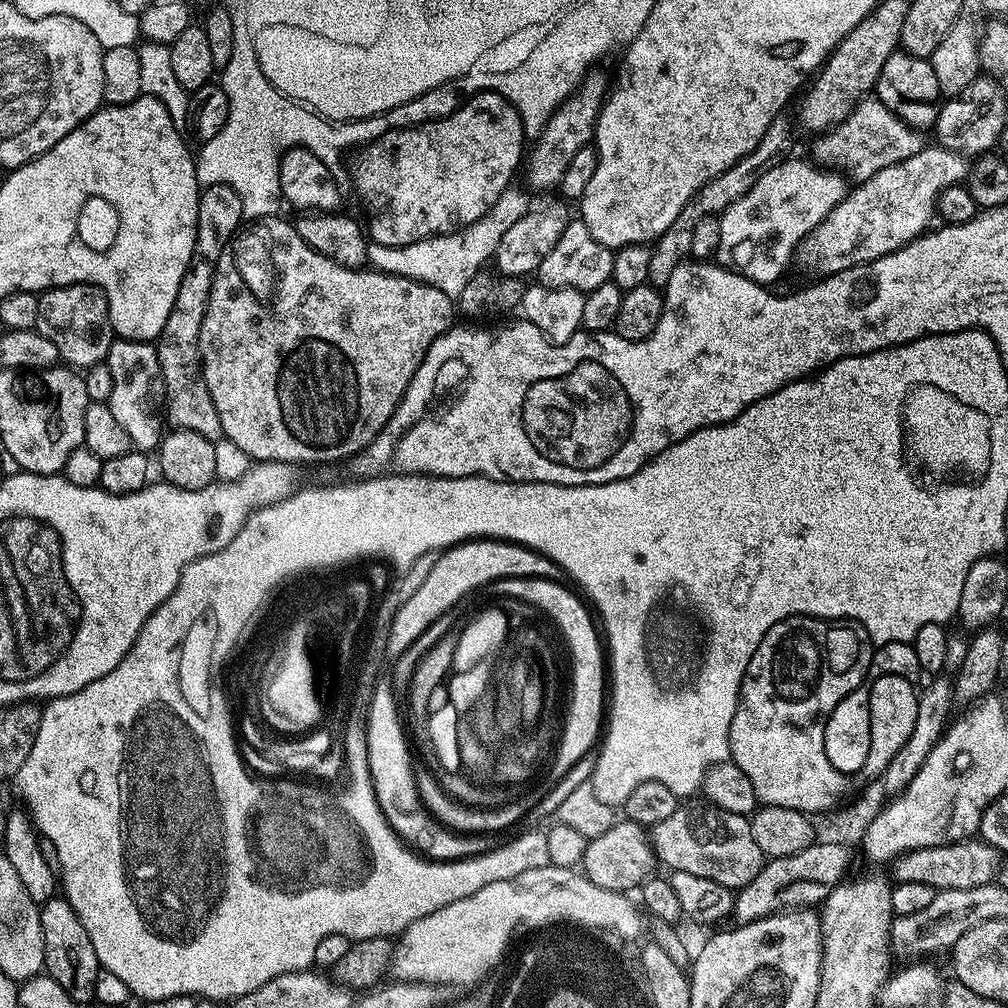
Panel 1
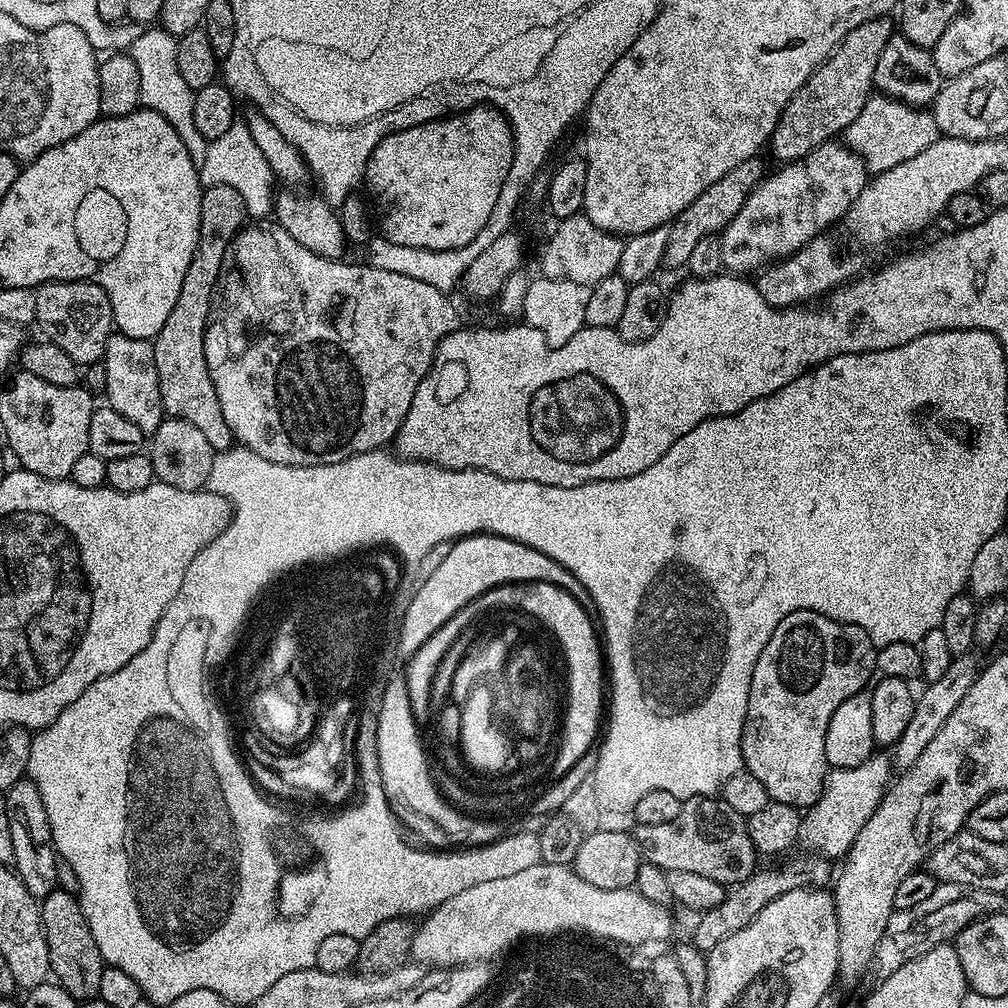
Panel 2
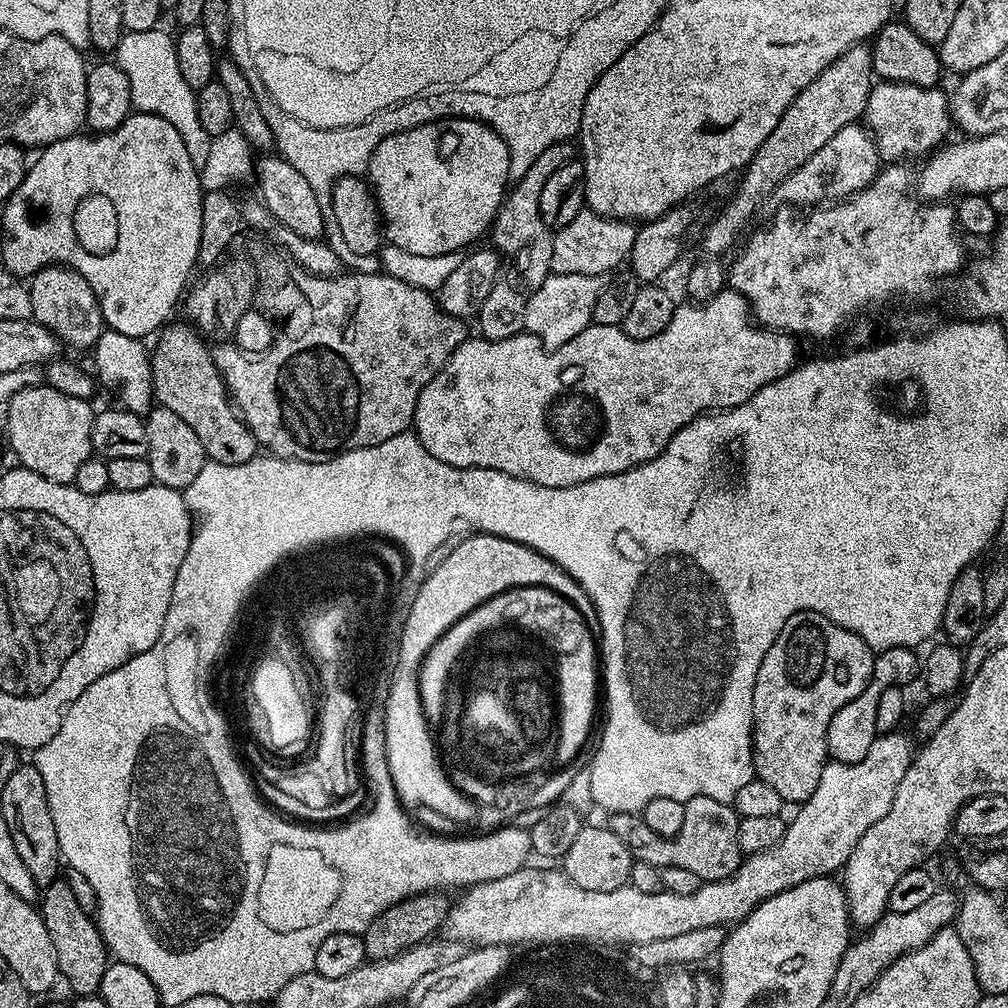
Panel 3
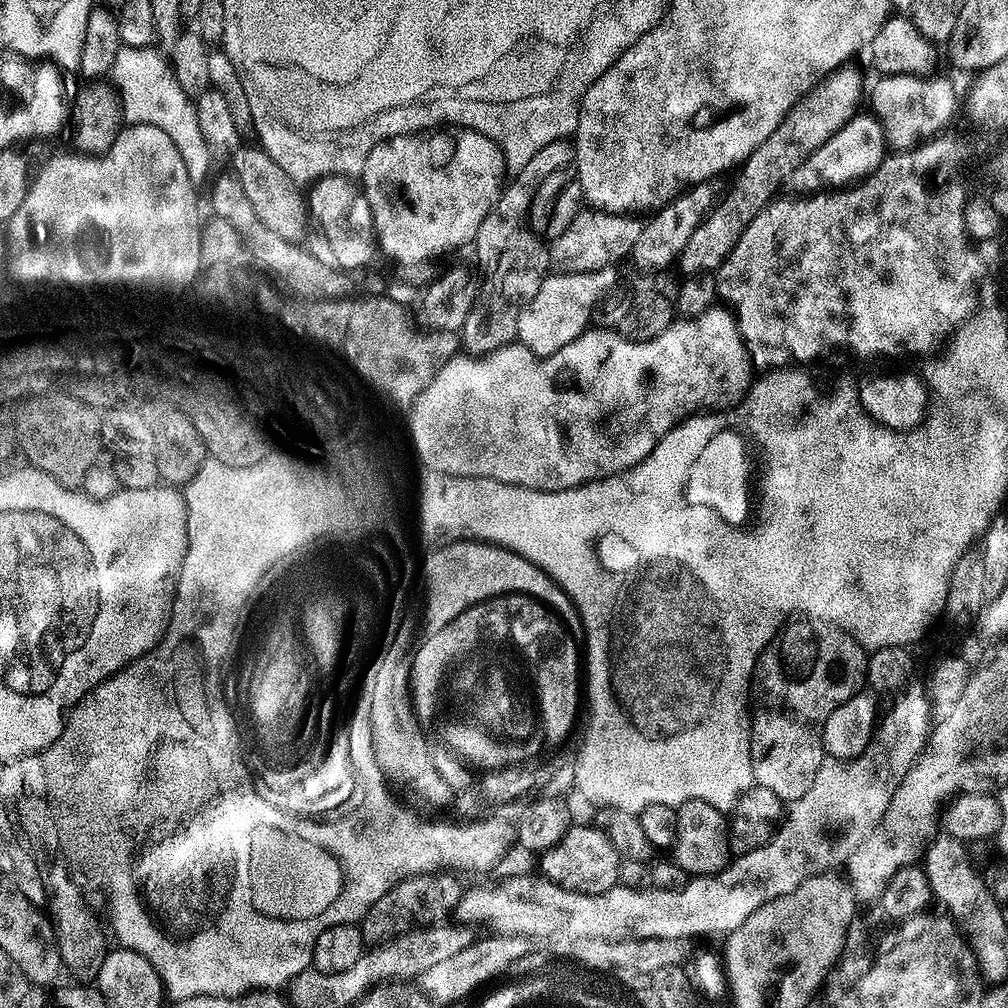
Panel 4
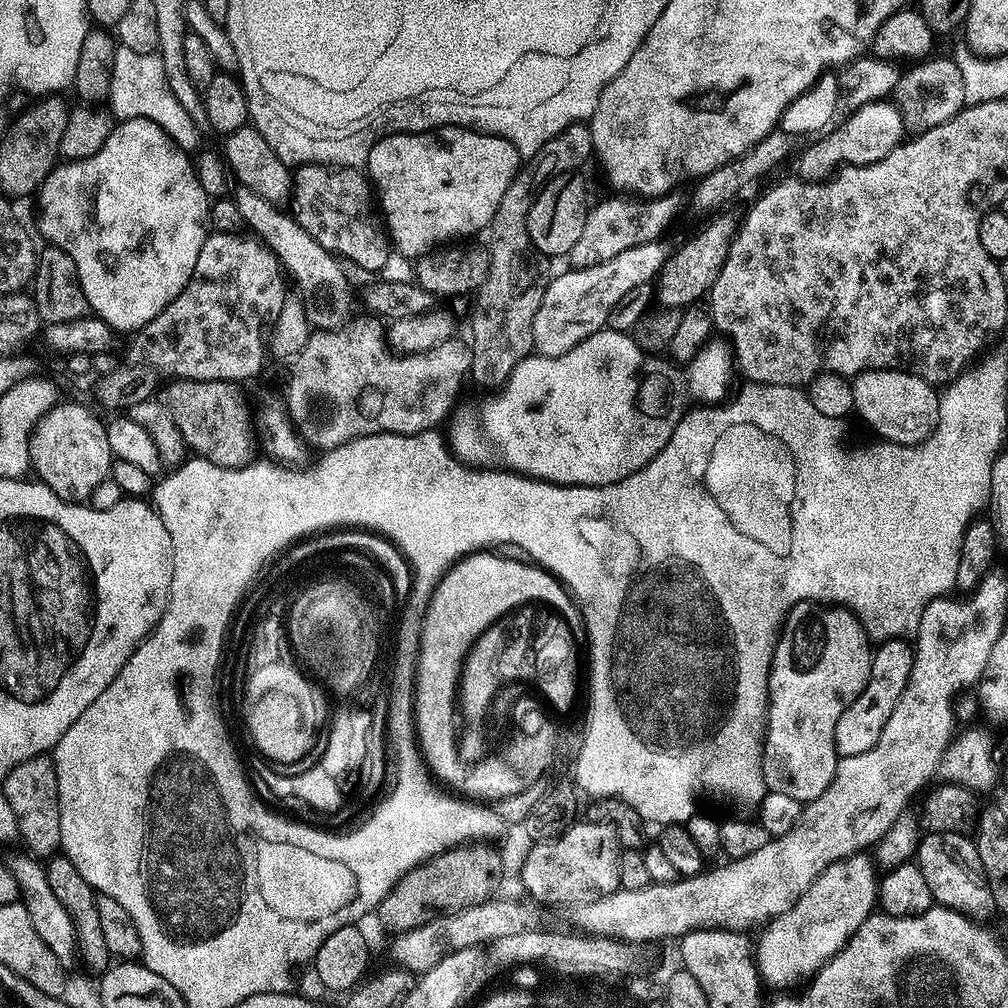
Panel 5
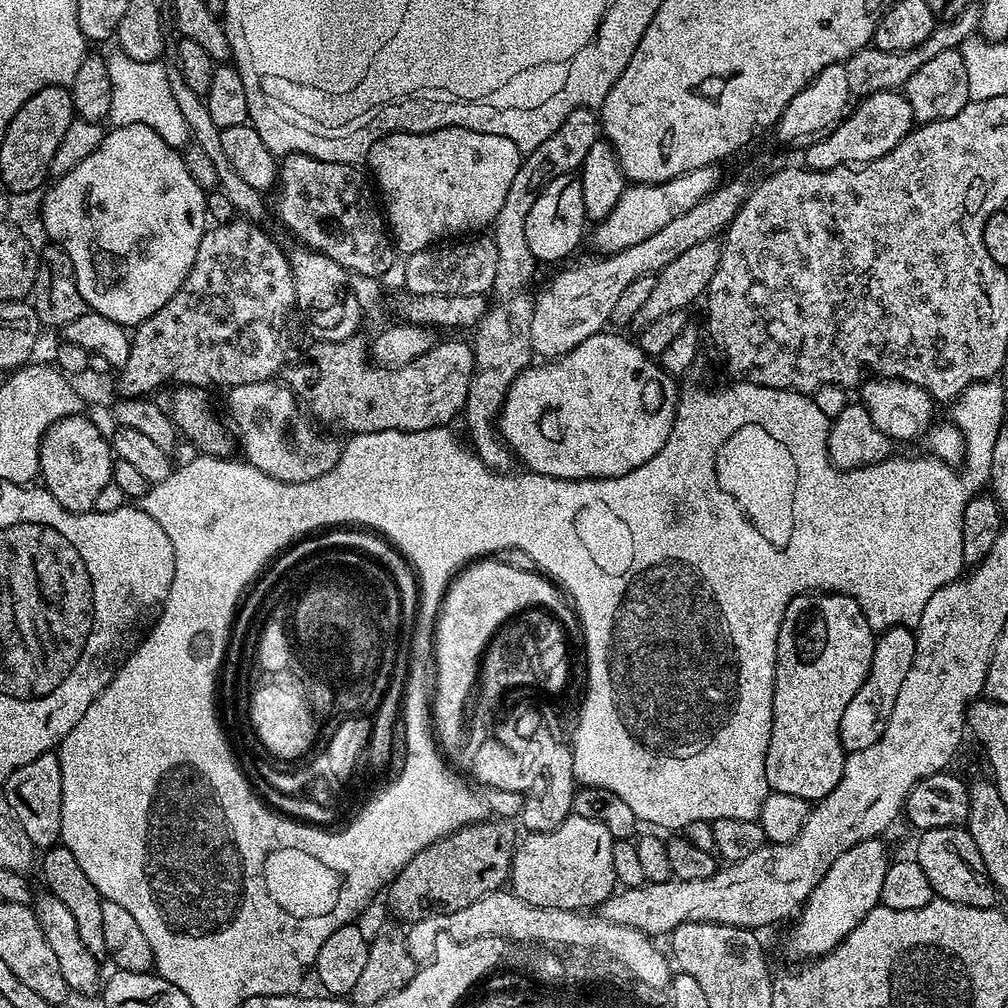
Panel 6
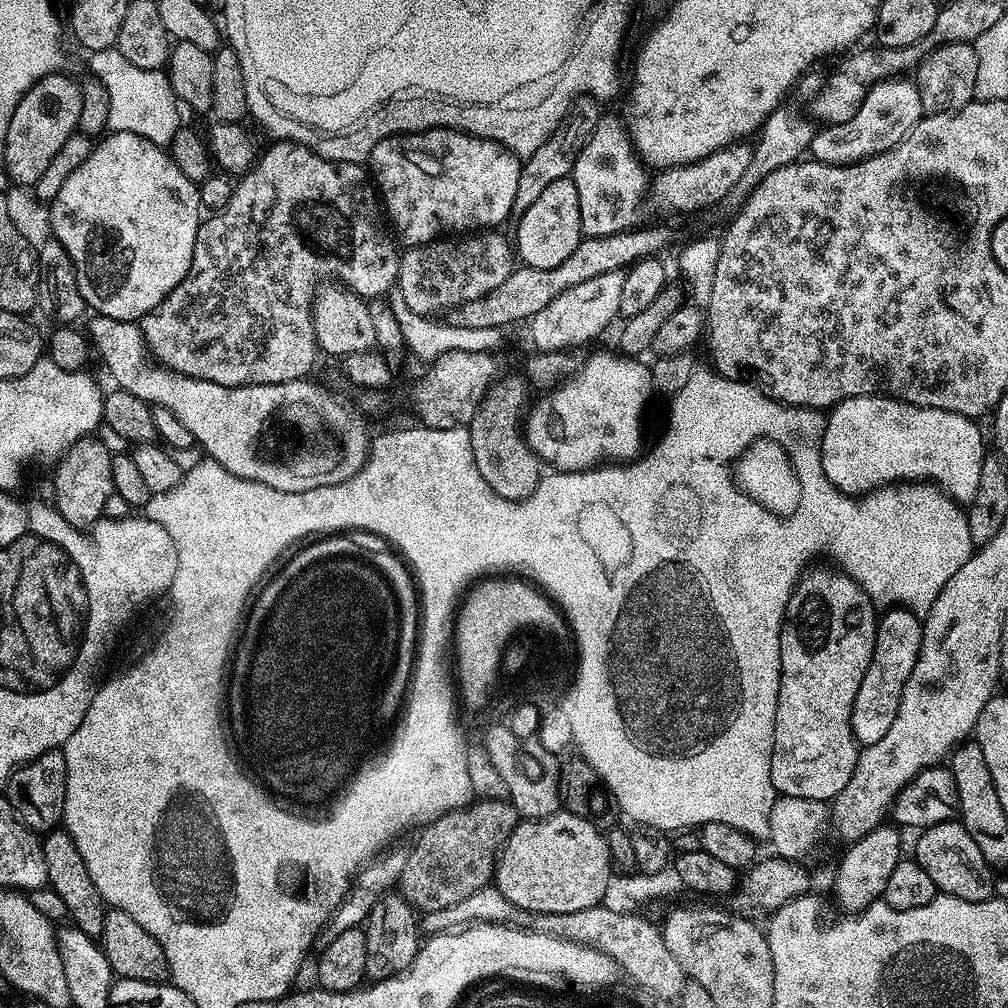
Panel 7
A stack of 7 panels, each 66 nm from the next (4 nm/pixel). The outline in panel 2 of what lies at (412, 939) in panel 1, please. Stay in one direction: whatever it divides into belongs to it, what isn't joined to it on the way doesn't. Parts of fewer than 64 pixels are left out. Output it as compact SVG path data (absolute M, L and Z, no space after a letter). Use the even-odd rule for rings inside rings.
M541 862L506 878L478 882L433 908L419 921L411 959L433 969L479 964L520 932L589 932L616 944L656 944L672 932L668 911L665 905L642 898L635 887L598 890L569 865Z

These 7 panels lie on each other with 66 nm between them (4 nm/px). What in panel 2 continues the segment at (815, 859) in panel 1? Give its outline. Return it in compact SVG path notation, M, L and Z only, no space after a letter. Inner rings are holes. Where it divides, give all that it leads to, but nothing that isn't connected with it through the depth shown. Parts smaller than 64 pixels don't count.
M824 858L820 860L796 860L790 864L784 864L778 868L764 868L748 876L741 884L735 885L725 895L724 900L718 907L711 908L709 912L699 913L696 929L692 932L690 943L699 952L705 954L712 951L718 942L730 938L730 934L738 934L742 926L746 926L756 917L774 898L782 898L782 894L790 894L790 890L799 888L824 888L833 879L834 872L828 869L829 861Z

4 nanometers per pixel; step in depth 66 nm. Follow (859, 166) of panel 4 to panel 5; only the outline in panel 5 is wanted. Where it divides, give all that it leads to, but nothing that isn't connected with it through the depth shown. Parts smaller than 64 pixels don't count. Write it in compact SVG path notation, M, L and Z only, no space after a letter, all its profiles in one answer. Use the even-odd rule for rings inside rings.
M881 98L879 100L873 100L871 104L862 105L861 108L855 109L855 111L853 111L851 115L849 115L852 116L849 118L849 120L842 121L841 124L838 125L836 129L834 129L835 127L833 127L831 131L829 131L827 134L821 135L819 138L816 138L816 139L821 138L821 140L814 141L813 144L810 145L809 148L806 149L805 152L801 154L800 161L798 161L796 164L797 170L800 171L797 172L799 179L815 180L815 181L826 180L829 179L829 177L831 177L833 173L835 173L837 169L839 169L841 166L851 166L854 164L873 164L874 162L878 162L882 158L886 158L886 154L890 154L890 150L894 150L897 146L899 146L899 144L905 139L906 136L906 129L904 123L902 122L902 118L900 117L900 109L896 107L895 103L888 101L887 104L886 100L887 99Z

